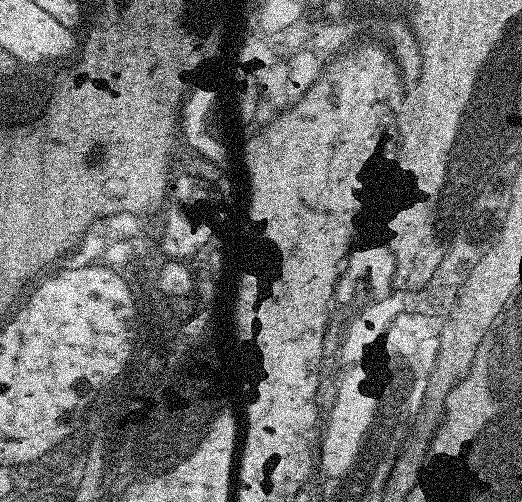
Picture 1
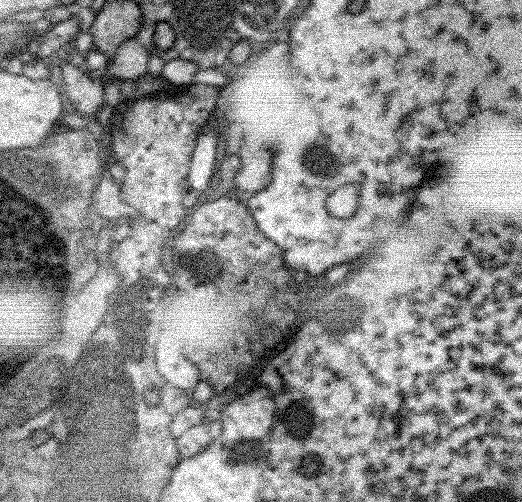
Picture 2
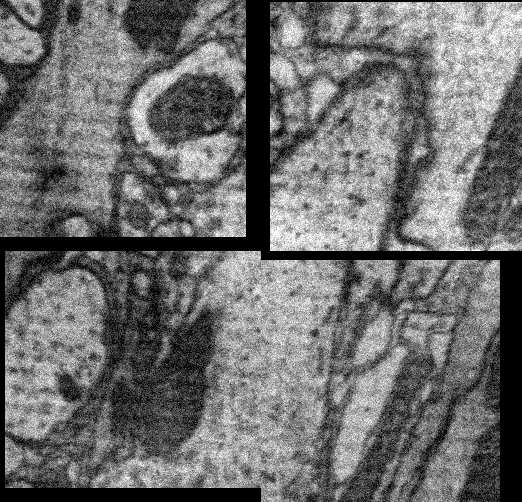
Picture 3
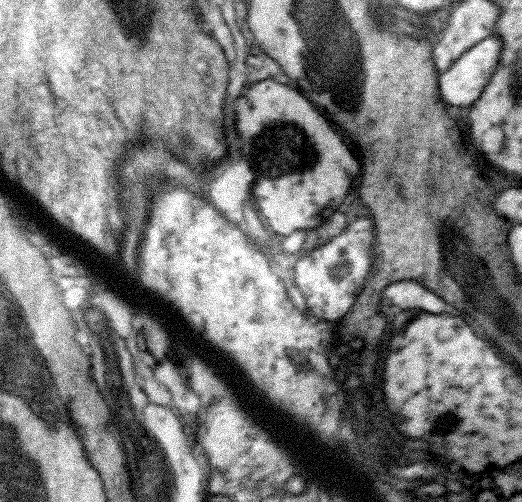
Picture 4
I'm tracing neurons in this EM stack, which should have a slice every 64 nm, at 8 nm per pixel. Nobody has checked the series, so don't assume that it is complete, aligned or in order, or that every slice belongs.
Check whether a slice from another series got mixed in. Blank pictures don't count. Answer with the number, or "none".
2

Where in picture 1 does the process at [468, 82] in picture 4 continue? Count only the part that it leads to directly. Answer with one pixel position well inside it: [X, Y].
[17, 24]

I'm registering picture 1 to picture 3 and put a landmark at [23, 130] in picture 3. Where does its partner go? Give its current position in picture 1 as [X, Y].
[61, 135]

